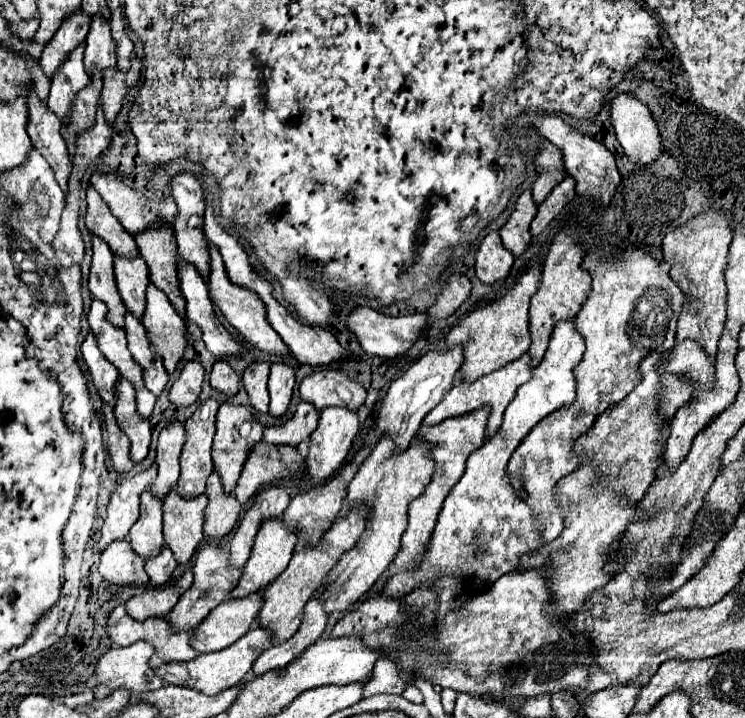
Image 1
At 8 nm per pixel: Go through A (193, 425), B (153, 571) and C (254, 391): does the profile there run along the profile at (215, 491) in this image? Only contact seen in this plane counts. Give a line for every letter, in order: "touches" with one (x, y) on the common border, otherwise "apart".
A: touches (207, 480)
B: apart
C: apart

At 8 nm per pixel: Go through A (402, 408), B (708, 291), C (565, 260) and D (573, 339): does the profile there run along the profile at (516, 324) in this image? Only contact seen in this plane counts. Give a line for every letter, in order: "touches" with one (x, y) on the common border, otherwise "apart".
A: touches (462, 354)
B: apart
C: touches (529, 308)
D: apart

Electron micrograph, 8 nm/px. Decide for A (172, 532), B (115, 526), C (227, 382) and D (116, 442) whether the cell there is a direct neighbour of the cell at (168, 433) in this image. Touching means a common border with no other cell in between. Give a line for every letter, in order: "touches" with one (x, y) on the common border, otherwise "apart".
A: touches (168, 491)
B: touches (155, 474)
C: apart
D: apart

